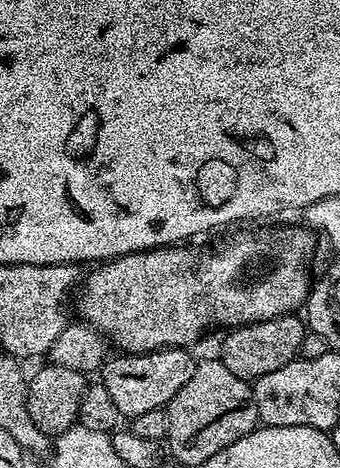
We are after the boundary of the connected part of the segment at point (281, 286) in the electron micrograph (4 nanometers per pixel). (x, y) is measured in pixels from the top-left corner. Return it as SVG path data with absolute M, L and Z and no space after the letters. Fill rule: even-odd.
M306 226L299 227L275 227L272 231L247 231L244 235L235 235L220 251L198 251L195 247L188 245L172 245L169 247L155 247L152 251L132 251L129 255L118 255L116 259L109 259L92 266L91 271L86 272L81 283L79 295L79 311L82 322L88 327L95 328L100 335L106 337L112 344L115 343L120 352L129 355L140 355L146 351L160 351L162 347L182 347L190 348L190 343L195 343L210 327L223 327L230 329L233 327L243 327L246 323L256 323L257 321L269 321L273 317L282 315L294 315L306 304L308 295L311 294L313 286L313 274L311 275L311 258L315 255L315 239Z

